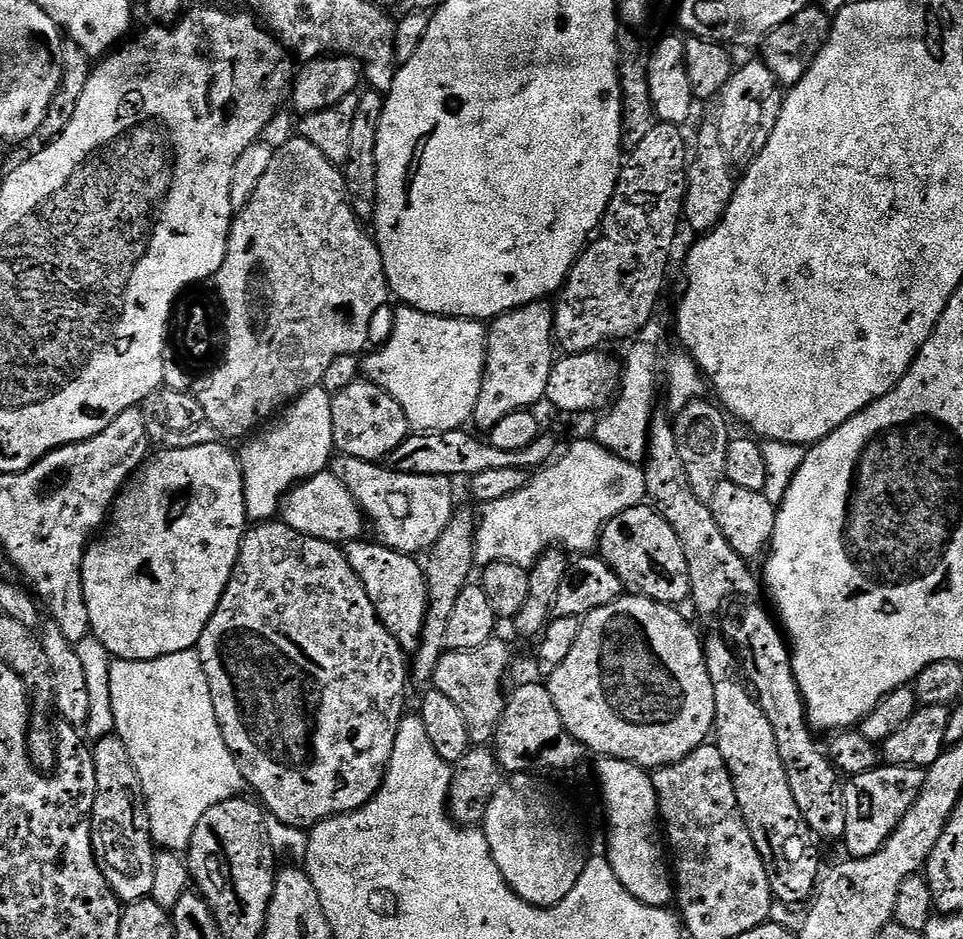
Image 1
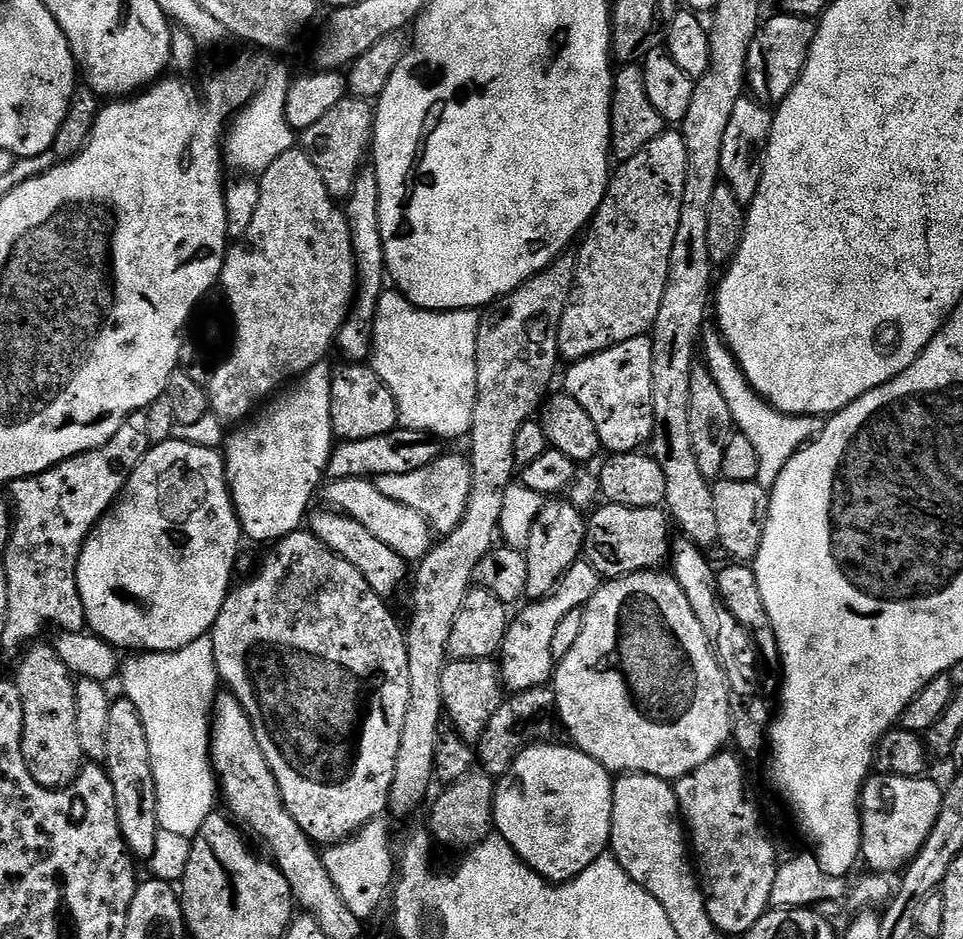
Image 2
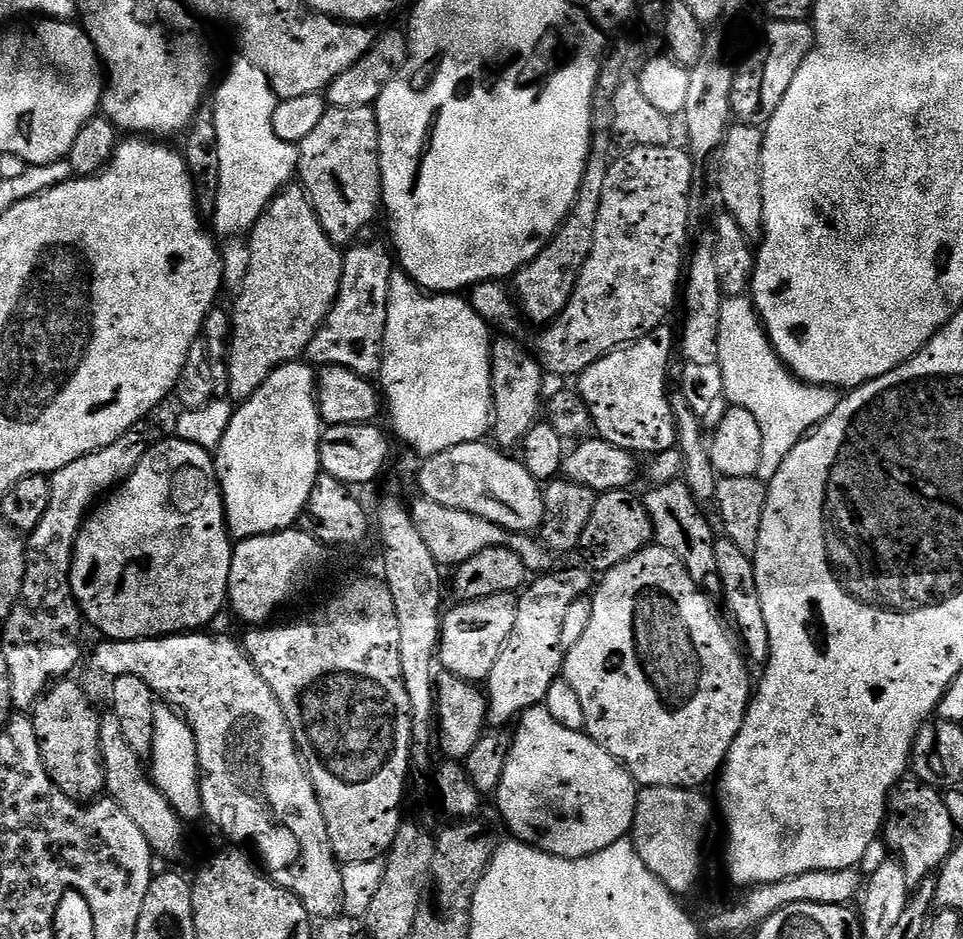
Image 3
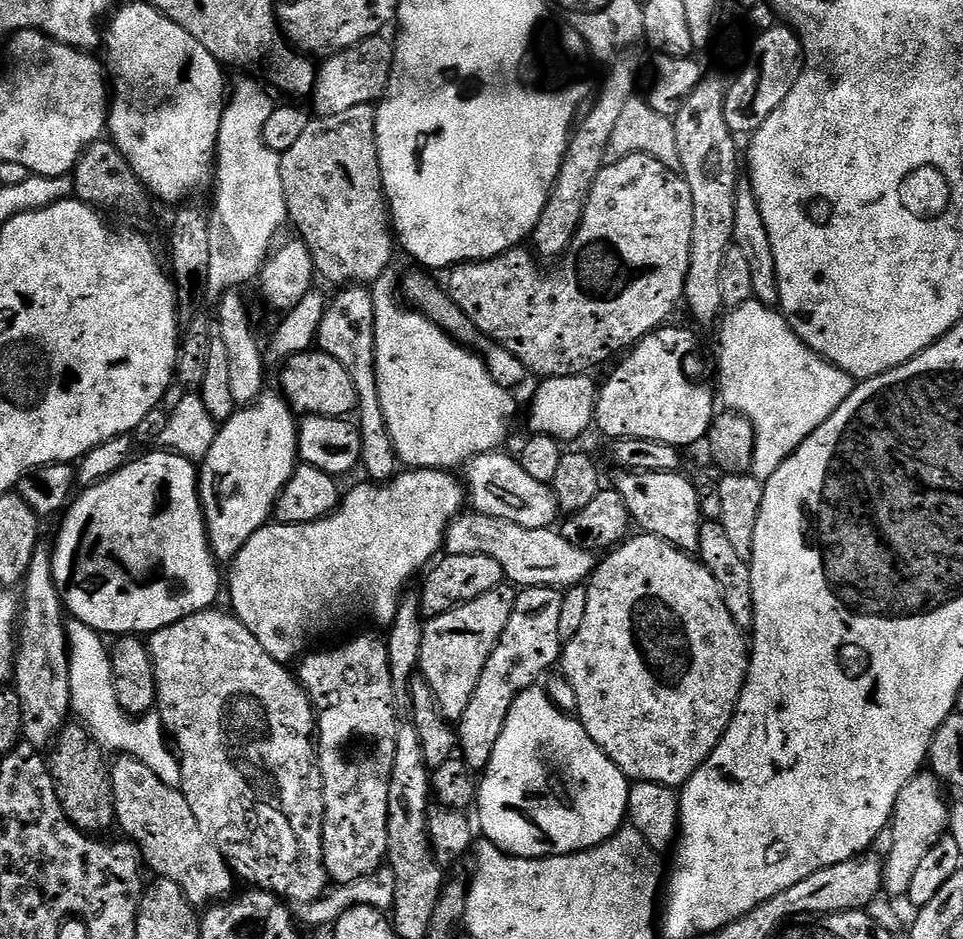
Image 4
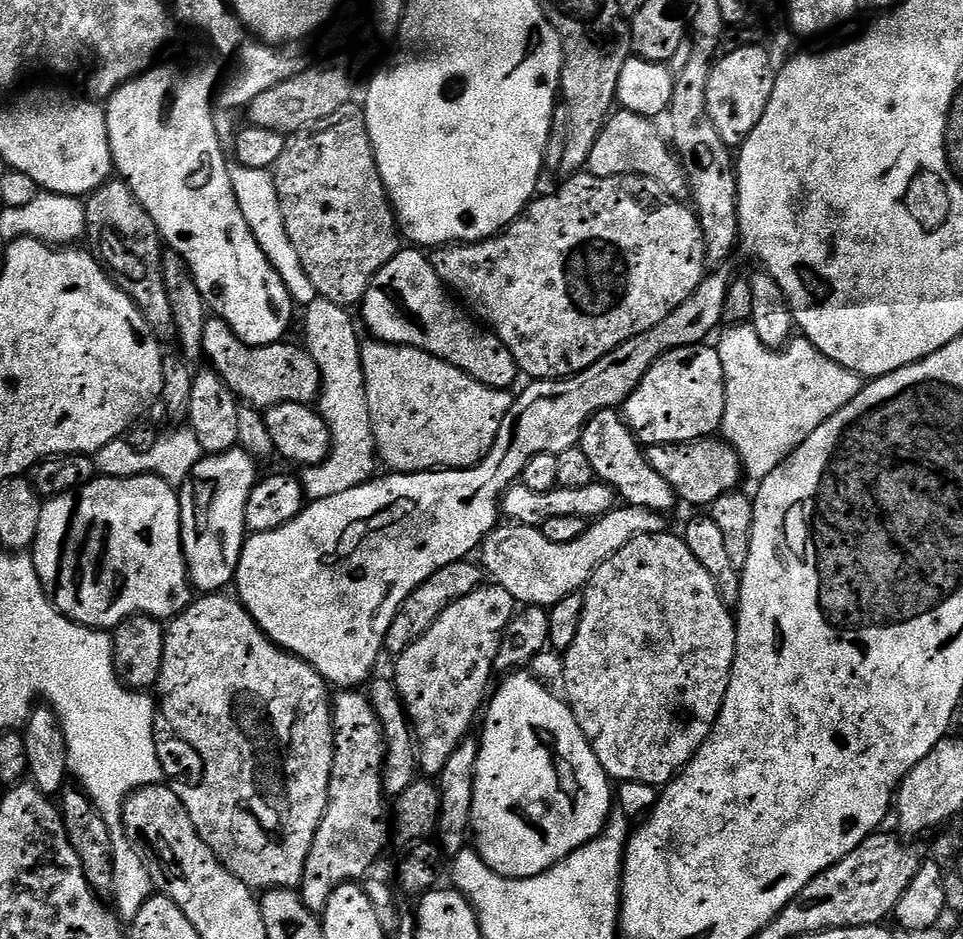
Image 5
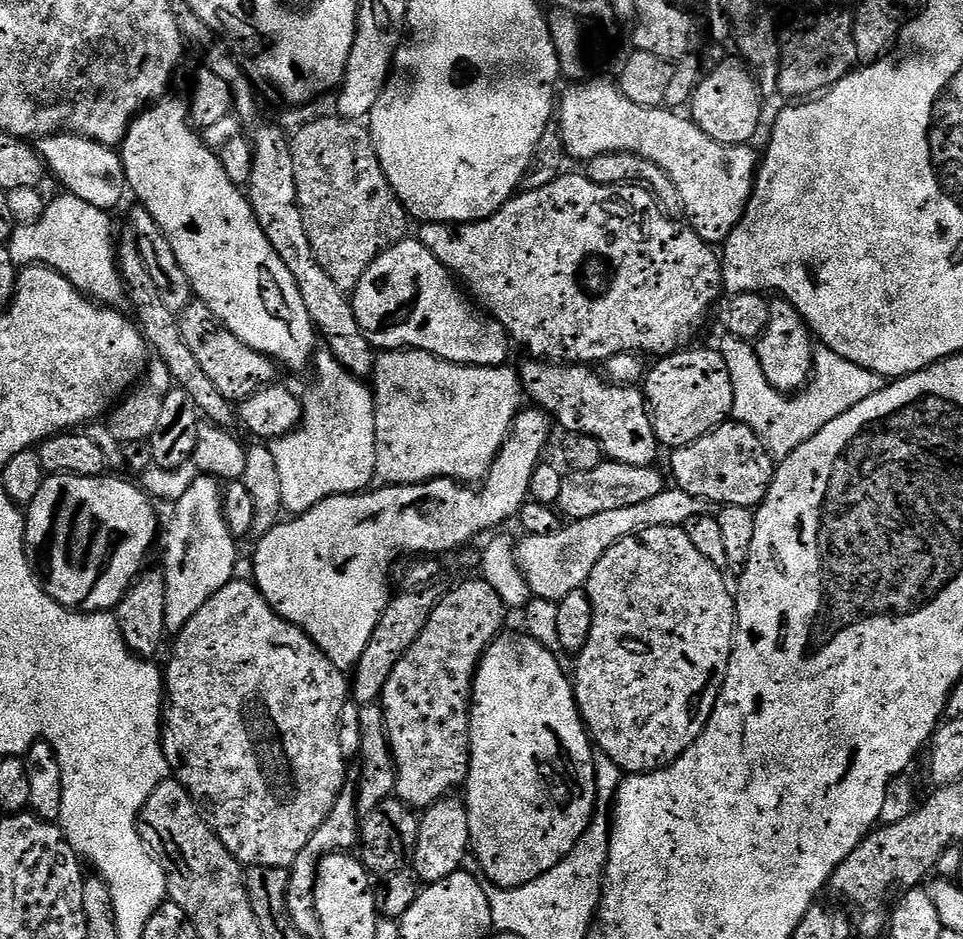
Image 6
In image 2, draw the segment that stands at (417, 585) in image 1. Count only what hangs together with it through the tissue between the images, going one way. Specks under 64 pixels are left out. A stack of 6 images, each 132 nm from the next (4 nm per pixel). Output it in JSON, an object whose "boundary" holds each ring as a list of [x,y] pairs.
{"boundary":[[[331,510],[323,511],[316,514],[314,512],[309,517],[309,531],[314,533],[332,553],[338,554],[339,557],[357,568],[366,578],[370,590],[374,590],[374,594],[383,598],[390,598],[394,595],[399,590],[404,575],[407,572],[409,575],[410,568],[406,561],[398,554],[394,554],[394,550],[390,550],[390,546],[386,546],[386,542],[378,542],[378,538],[370,534],[360,523]]]}

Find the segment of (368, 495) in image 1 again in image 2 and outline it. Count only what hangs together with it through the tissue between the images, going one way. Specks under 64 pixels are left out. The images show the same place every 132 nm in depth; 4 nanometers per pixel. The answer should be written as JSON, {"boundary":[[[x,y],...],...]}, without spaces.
{"boundary":[[[442,454],[423,472],[414,474],[394,474],[393,476],[377,476],[374,483],[376,489],[402,506],[409,507],[420,515],[429,529],[436,534],[453,532],[462,518],[470,492],[470,474],[467,459],[463,455],[448,456]]]}

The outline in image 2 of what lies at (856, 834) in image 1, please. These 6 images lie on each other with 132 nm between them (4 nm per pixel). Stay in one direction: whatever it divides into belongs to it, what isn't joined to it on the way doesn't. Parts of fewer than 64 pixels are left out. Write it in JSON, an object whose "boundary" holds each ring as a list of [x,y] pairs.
{"boundary":[[[869,775],[860,792],[860,855],[872,874],[899,873],[922,850],[942,806],[944,788],[921,776]]]}

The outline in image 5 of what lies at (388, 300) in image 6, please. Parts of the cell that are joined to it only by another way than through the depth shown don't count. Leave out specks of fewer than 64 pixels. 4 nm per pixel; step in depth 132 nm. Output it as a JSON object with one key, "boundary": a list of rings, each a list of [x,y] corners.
{"boundary":[[[401,250],[393,260],[386,262],[366,290],[362,309],[364,324],[373,332],[371,335],[385,344],[404,345],[429,352],[487,387],[511,389],[511,384],[518,377],[514,354],[510,354],[495,332],[477,323],[457,303],[453,293],[434,270],[431,259],[423,251],[412,251],[416,252]]]}

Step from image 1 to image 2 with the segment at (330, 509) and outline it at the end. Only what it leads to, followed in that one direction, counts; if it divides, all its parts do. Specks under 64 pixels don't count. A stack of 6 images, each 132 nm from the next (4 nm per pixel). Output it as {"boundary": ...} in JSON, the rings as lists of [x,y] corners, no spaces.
{"boundary":[[[371,479],[332,480],[323,485],[322,496],[323,492],[324,500],[328,503],[325,505],[331,511],[348,516],[354,522],[360,523],[370,534],[378,538],[378,542],[386,542],[386,546],[390,546],[390,550],[394,550],[394,554],[398,554],[406,562],[419,562],[432,548],[434,540],[430,535],[428,523],[409,507],[386,498],[376,489]]]}

